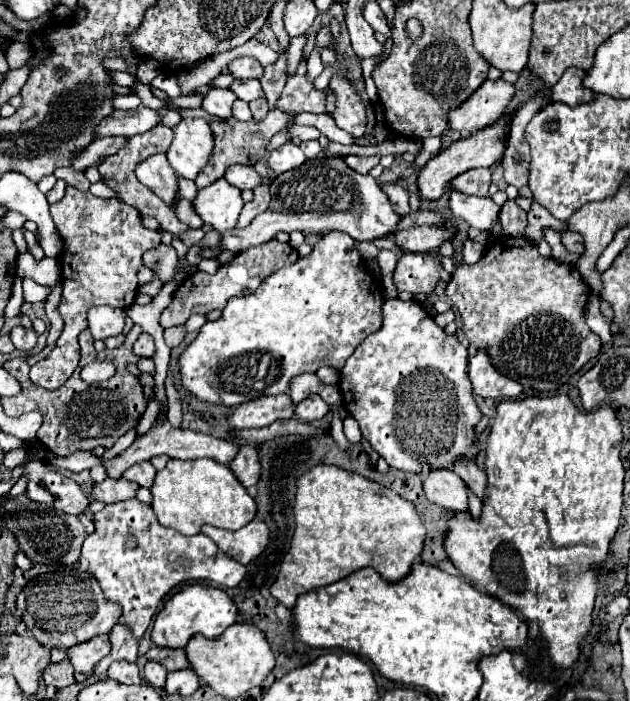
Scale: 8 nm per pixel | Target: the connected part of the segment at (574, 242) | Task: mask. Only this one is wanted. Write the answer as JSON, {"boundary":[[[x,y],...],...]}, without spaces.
{"boundary":[[[574,231],[562,233],[562,245],[564,245],[568,251],[578,251],[578,253],[584,251],[584,239],[582,239],[580,233],[574,233]]]}

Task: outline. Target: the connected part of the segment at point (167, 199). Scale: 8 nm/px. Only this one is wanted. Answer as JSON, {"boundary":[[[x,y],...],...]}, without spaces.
{"boundary":[[[152,155],[136,167],[136,177],[142,185],[154,191],[164,203],[174,207],[178,201],[178,175],[170,167],[166,155]]]}

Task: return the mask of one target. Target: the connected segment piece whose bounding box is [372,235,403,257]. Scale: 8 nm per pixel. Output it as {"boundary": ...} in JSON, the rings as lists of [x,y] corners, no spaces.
{"boundary":[[[390,235],[390,237],[384,237],[380,239],[375,239],[372,241],[374,245],[381,249],[385,248],[388,250],[393,251],[398,257],[400,257],[403,254],[403,251],[396,245],[395,239],[393,235]]]}

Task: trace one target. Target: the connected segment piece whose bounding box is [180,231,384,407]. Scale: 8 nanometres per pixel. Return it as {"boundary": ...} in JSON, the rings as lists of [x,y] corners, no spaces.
{"boundary":[[[342,231],[324,235],[308,257],[300,257],[294,265],[266,277],[252,295],[228,299],[222,317],[214,323],[206,323],[182,353],[182,385],[202,401],[236,407],[260,395],[286,393],[292,377],[316,373],[322,365],[340,371],[356,345],[382,325],[383,288],[381,282],[372,277],[370,269],[366,269],[366,273],[368,285],[364,281],[364,261],[350,235]]]}

